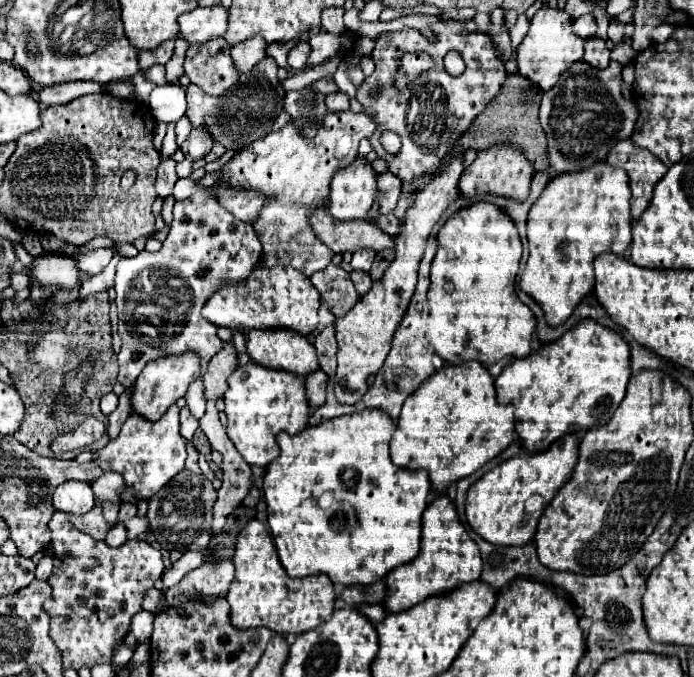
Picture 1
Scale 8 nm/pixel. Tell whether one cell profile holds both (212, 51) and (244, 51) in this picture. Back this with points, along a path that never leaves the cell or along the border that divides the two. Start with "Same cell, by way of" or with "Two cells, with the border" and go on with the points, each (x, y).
Two cells, with the border (231, 46), (230, 53), (233, 57), (233, 60), (235, 61), (235, 66), (237, 66), (237, 68), (239, 69), (240, 75)

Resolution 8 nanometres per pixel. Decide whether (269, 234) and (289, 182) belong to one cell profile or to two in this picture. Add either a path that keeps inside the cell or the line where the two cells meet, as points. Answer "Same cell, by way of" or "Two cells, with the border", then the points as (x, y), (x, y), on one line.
Same cell, by way of (285, 209)

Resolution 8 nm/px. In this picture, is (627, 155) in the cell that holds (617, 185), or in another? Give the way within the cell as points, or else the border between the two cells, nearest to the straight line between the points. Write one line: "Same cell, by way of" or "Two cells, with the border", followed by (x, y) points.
Two cells, with the border (605, 160), (608, 165), (622, 168), (623, 172), (627, 173), (631, 187), (630, 205), (632, 219)

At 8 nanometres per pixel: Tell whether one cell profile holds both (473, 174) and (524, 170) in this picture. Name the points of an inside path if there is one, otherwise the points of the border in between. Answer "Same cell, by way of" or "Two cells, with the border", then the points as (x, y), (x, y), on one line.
Same cell, by way of (524, 164)

